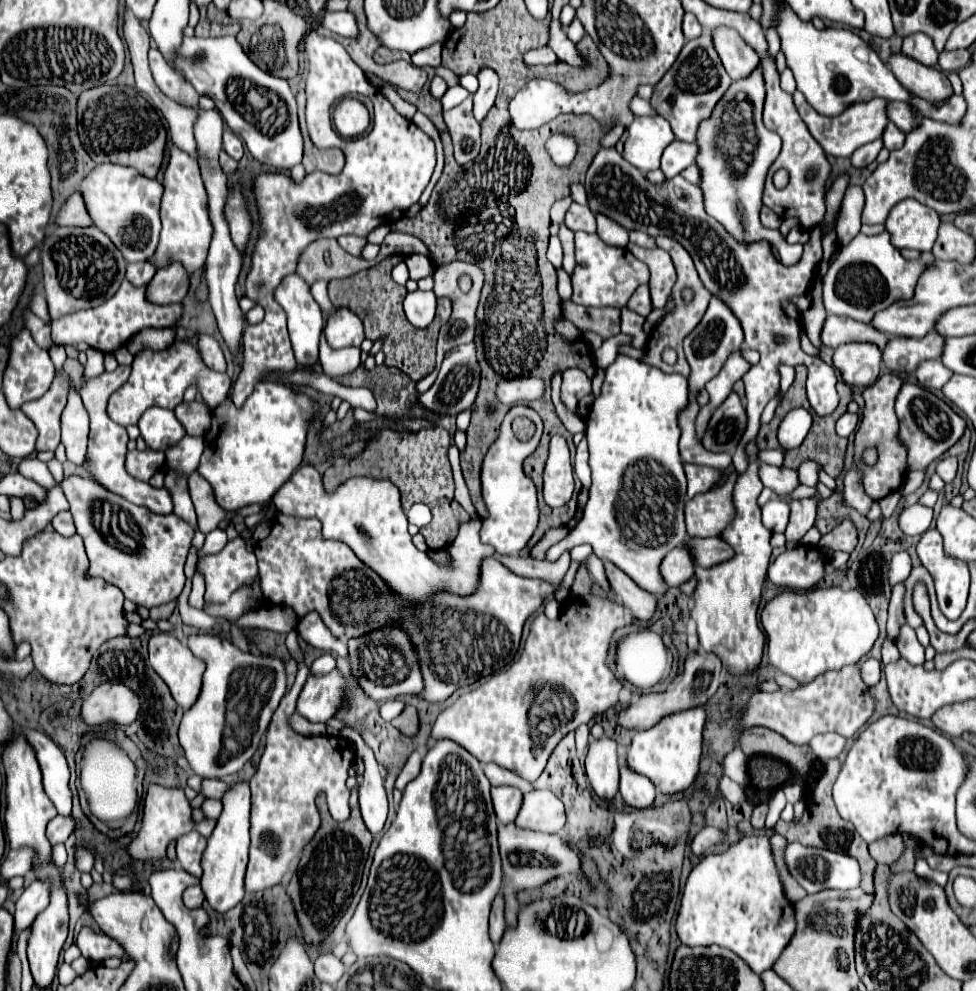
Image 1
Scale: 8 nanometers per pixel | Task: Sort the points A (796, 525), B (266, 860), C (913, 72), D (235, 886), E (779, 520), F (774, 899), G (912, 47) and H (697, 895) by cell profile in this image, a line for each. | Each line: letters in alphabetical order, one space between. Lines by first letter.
A
B
C
D
E
F H
G

